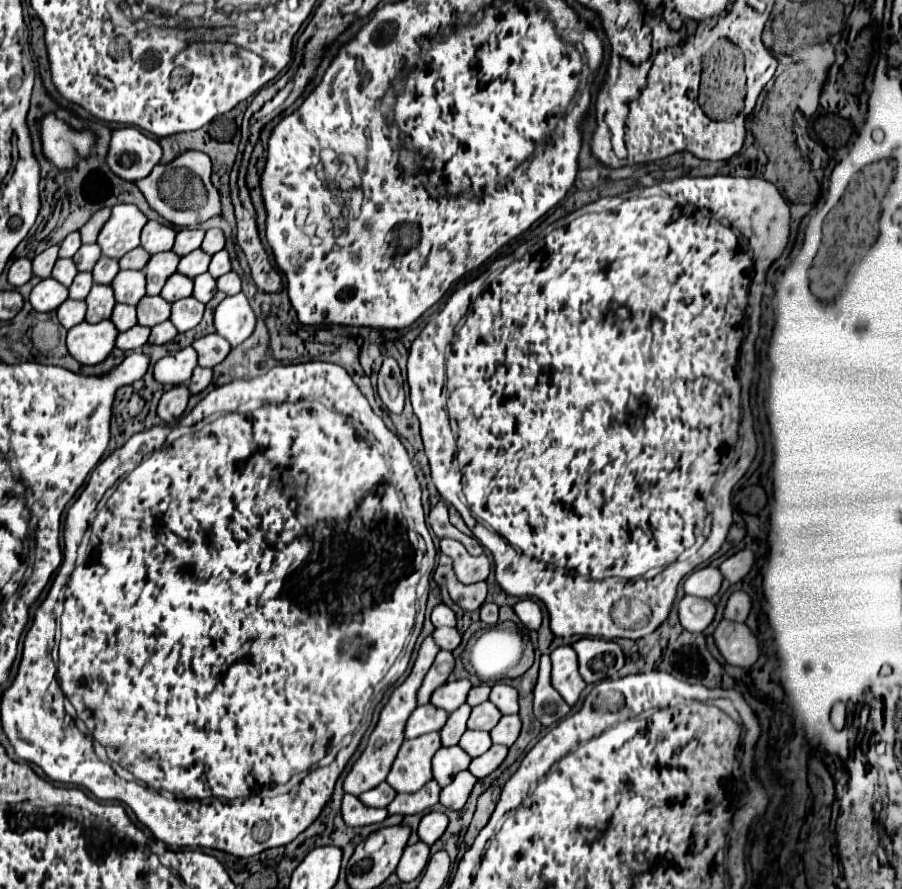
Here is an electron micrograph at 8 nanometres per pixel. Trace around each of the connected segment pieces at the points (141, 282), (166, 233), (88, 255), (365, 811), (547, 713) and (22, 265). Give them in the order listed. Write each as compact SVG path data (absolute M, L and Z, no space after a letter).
M119 270L111 282L115 300L123 304L137 304L145 296L145 272L143 270Z
M149 220L141 232L141 246L149 252L149 254L157 254L157 252L165 252L173 248L173 240L175 240L175 230L171 226L159 224L155 220Z
M83 244L77 250L77 254L73 256L73 262L77 264L77 270L91 272L93 266L95 266L95 262L99 260L99 256L101 256L101 250L99 250L97 244Z
M345 794L343 800L341 800L341 816L343 816L343 822L347 826L357 828L357 826L367 826L367 824L383 822L387 818L387 810L385 808L363 806L359 802L359 798L355 798L351 794Z
M549 652L541 654L539 662L539 678L533 688L533 716L543 724L551 726L569 714L571 706L563 702L563 698L551 686L551 664Z
M17 258L11 268L9 268L9 282L13 286L23 286L25 282L31 280L31 260L29 258Z

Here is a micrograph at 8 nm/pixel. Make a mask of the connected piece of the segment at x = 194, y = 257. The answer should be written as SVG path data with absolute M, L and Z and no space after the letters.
M201 248L195 250L195 252L189 252L187 256L183 256L179 260L179 266L177 266L177 272L183 274L183 276L189 276L189 278L195 278L203 272L207 272L207 266L209 266L209 260L211 256L205 254Z

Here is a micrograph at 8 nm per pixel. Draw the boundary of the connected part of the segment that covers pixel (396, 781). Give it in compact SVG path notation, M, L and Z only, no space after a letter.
M439 732L423 734L415 740L405 740L391 766L387 784L397 790L397 794L417 792L423 788L423 784L433 778L431 758L439 748Z

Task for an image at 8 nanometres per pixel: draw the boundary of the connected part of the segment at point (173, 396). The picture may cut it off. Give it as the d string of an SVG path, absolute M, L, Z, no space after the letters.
M185 384L181 386L175 386L171 390L167 390L161 400L159 400L159 406L157 406L157 414L163 422L171 424L175 422L187 408L187 400L189 400L189 390Z

